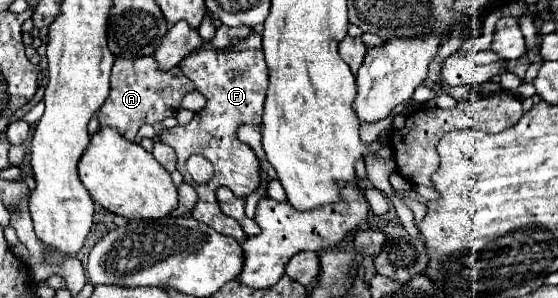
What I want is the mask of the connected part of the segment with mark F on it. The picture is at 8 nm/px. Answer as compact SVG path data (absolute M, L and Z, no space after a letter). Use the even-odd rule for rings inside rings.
M195 51L187 55L179 63L181 71L195 83L195 89L202 93L207 101L205 109L195 113L195 117L187 125L177 125L173 129L167 129L161 123L155 123L155 131L161 137L163 143L175 149L177 153L177 171L183 175L185 183L195 187L199 201L195 209L191 211L191 217L213 227L217 233L231 235L237 239L237 243L245 243L247 235L239 227L235 219L225 215L219 207L219 201L215 197L215 189L225 185L229 187L235 195L251 195L261 179L259 179L259 161L253 153L253 149L237 139L237 127L239 125L261 125L261 115L263 115L263 103L267 97L267 87L269 87L269 71L263 59L263 51L229 51L229 53L217 53L217 51ZM199 153L205 155L213 167L215 167L215 177L207 185L195 185L193 179L189 177L185 169L185 161L189 155Z

